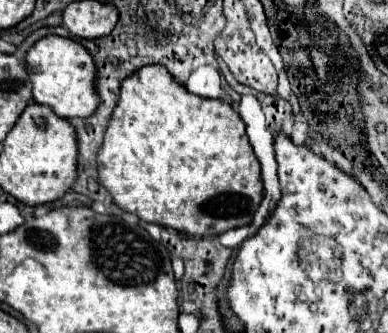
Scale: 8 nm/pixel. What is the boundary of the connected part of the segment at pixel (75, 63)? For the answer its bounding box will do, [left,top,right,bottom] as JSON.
[24,36,98,118]

